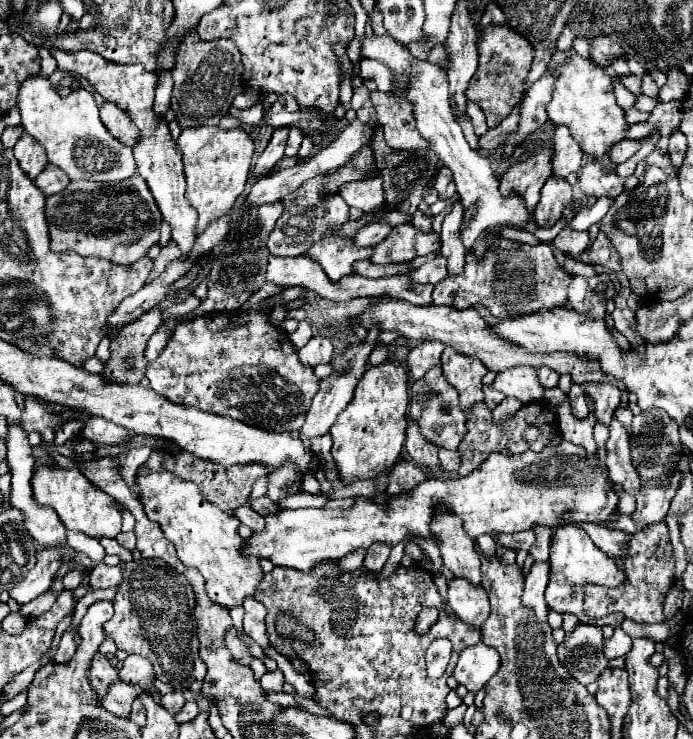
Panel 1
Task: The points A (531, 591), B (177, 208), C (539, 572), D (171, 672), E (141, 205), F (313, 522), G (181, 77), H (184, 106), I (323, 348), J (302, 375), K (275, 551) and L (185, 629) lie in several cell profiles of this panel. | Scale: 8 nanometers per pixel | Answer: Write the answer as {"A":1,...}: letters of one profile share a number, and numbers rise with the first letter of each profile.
{"A":1,"B":2,"C":1,"D":3,"E":4,"F":5,"G":6,"H":6,"I":7,"J":8,"K":5,"L":3}

